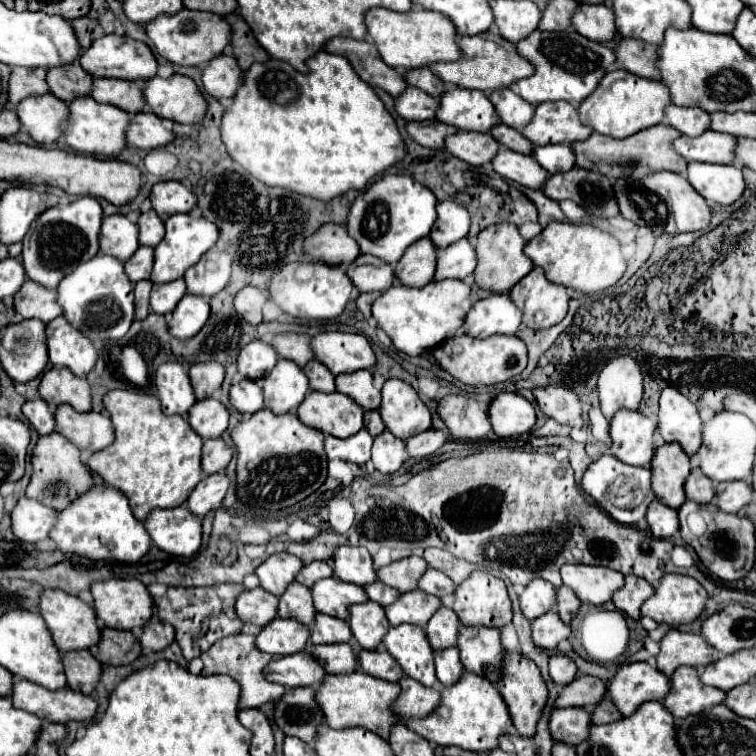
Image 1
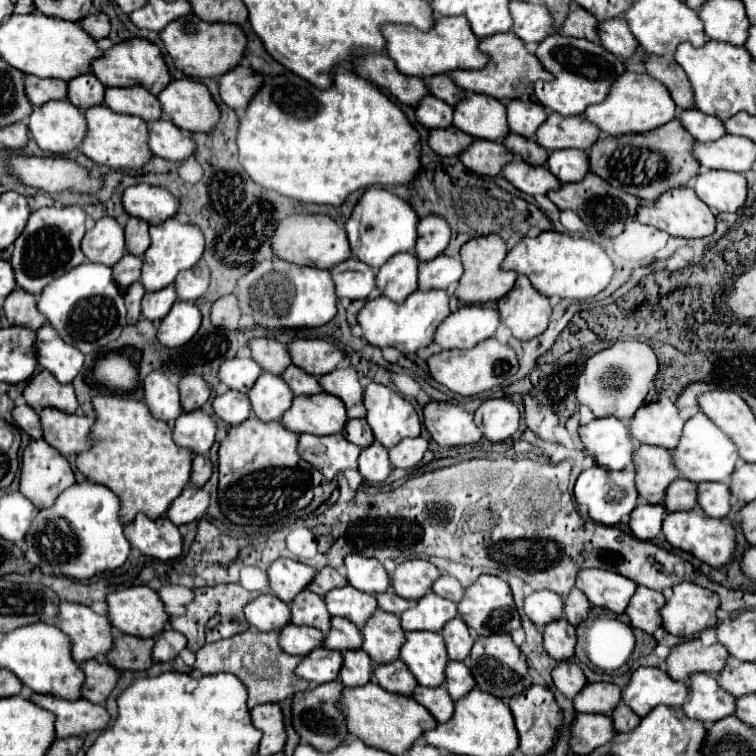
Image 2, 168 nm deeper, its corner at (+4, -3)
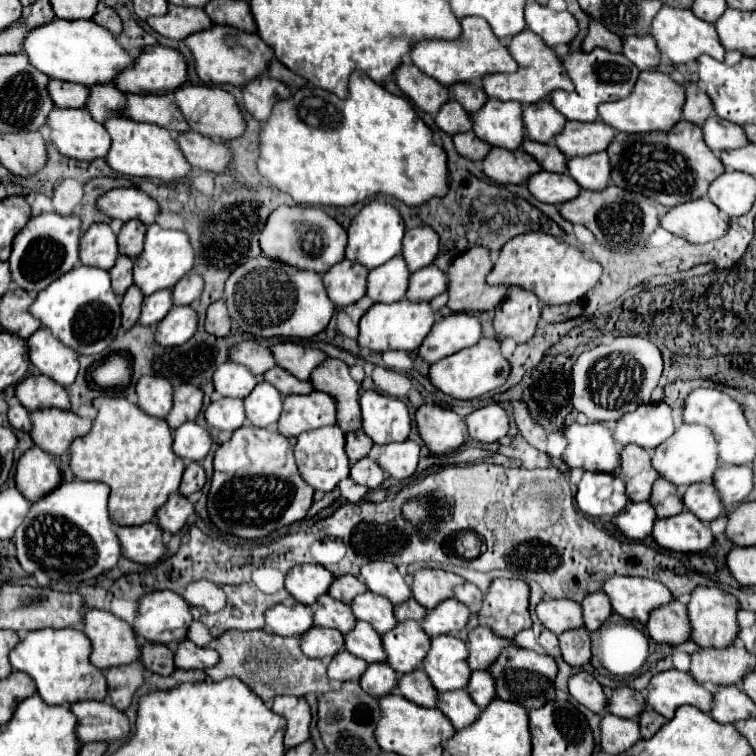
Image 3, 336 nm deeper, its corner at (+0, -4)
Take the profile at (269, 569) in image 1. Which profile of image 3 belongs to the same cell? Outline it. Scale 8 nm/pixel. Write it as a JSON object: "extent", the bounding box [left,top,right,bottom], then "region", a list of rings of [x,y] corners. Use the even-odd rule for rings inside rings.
{"extent":[285,564,335,606],"region":[[[301,564],[287,574],[285,588],[297,602],[313,606],[319,596],[329,592],[333,580],[335,576],[321,564]]]}

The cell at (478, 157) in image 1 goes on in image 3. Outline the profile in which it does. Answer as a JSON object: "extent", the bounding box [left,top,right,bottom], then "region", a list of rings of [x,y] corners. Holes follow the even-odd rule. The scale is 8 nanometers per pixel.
{"extent":[483,148,541,184],"region":[[[493,148],[483,160],[483,172],[497,184],[523,184],[541,172],[541,166],[527,152]]]}

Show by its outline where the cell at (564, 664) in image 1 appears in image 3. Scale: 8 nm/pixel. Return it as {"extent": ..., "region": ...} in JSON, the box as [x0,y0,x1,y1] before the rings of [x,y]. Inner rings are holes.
{"extent":[569,670,607,714],"region":[[[583,670],[575,676],[571,676],[569,692],[577,702],[587,706],[591,712],[595,712],[595,714],[607,712],[607,696],[603,692],[603,686],[589,672]]]}

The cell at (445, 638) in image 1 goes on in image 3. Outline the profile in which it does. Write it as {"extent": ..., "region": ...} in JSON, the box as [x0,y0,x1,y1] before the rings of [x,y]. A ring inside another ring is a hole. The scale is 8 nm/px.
{"extent":[469,626,517,670],"region":[[[479,626],[469,632],[469,666],[473,670],[487,670],[495,660],[501,656],[501,652],[509,646],[517,646],[515,640],[499,638],[493,630],[487,626]]]}

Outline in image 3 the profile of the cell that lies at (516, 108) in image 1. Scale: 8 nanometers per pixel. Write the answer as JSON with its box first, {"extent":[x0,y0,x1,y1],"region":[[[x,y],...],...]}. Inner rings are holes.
{"extent":[523,100,567,144],"region":[[[549,100],[527,106],[523,110],[523,120],[527,136],[543,144],[553,142],[553,138],[565,128],[567,122],[567,118],[561,116],[561,112],[557,112]]]}

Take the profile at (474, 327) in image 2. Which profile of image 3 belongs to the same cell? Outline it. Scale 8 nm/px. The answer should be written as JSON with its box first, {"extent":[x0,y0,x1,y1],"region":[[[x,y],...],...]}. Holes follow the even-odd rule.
{"extent":[417,314,481,364],"region":[[[451,314],[433,324],[429,336],[425,336],[417,354],[433,364],[449,354],[469,348],[481,340],[481,324],[471,314]]]}

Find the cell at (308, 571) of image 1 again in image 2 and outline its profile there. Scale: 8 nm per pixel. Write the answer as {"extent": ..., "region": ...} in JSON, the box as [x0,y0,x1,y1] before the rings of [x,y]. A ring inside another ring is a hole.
{"extent":[307,567,347,597],"region":[[[323,567],[323,569],[319,569],[319,571],[315,573],[315,577],[313,577],[313,581],[307,585],[307,589],[323,597],[329,589],[343,587],[343,585],[347,585],[347,583],[345,583],[345,575],[341,575],[341,573],[339,573],[337,569],[333,569],[333,567]]]}

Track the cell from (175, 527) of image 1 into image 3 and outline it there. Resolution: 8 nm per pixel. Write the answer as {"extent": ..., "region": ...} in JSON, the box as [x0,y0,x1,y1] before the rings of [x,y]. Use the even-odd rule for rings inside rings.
{"extent":[117,522,165,564],"region":[[[155,522],[141,526],[119,526],[117,538],[123,556],[137,564],[155,564],[165,554],[163,532]]]}

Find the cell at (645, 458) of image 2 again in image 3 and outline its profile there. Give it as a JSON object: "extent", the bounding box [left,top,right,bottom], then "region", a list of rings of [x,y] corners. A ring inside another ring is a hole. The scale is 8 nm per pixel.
{"extent":[619,444,659,502],"region":[[[627,444],[621,450],[619,478],[623,478],[625,494],[631,502],[649,500],[651,486],[659,478],[657,472],[653,472],[653,466],[649,464],[649,454],[649,450],[637,444]]]}

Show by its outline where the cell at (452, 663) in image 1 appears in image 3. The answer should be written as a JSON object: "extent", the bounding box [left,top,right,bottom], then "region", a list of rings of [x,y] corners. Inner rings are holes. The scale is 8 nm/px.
{"extent":[467,670,497,708],"region":[[[479,670],[473,672],[467,692],[469,692],[469,696],[475,700],[475,704],[479,708],[487,708],[487,704],[491,704],[493,698],[497,698],[495,678],[489,672],[479,672]]]}

